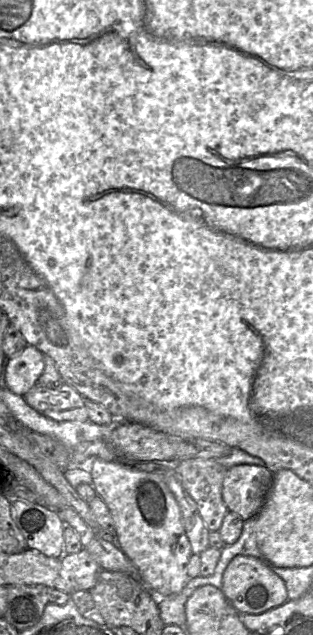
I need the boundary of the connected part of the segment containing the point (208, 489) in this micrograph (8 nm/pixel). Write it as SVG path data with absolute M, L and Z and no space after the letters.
M187 459L174 465L183 488L196 503L206 527L210 532L218 532L229 511L222 498L222 485L227 468L214 459Z

